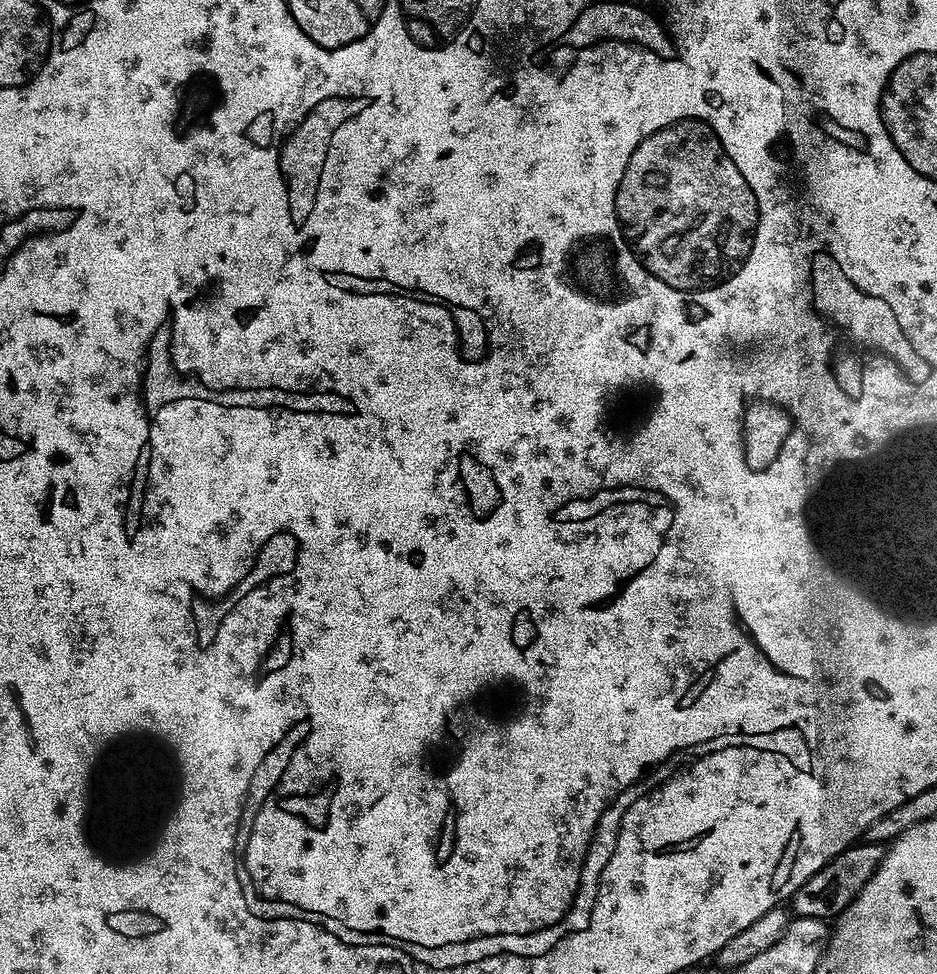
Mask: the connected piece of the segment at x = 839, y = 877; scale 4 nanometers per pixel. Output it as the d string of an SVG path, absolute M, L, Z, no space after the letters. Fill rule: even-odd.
M857 842L851 844L848 849L834 857L822 870L818 870L798 890L790 897L790 908L796 916L805 916L806 918L818 918L819 920L831 921L833 918L839 918L850 906L850 902L870 882L874 870L882 862L885 845L869 844L867 842Z

